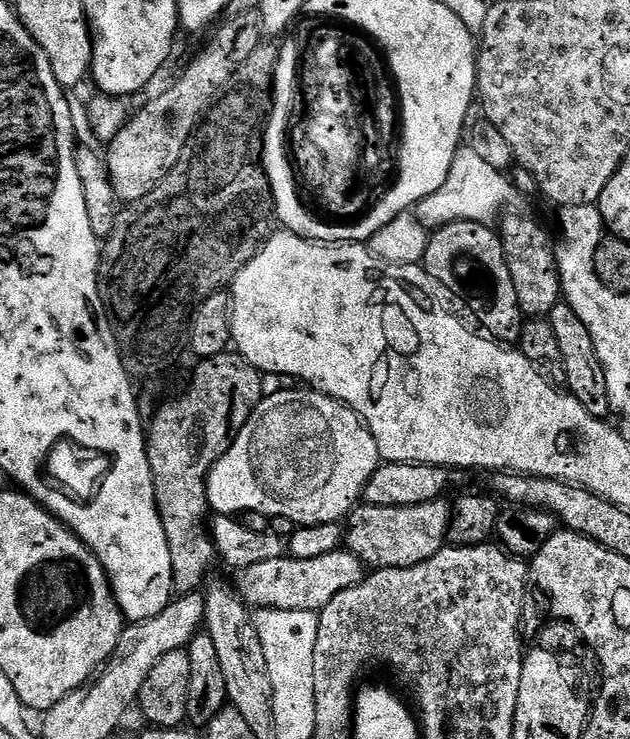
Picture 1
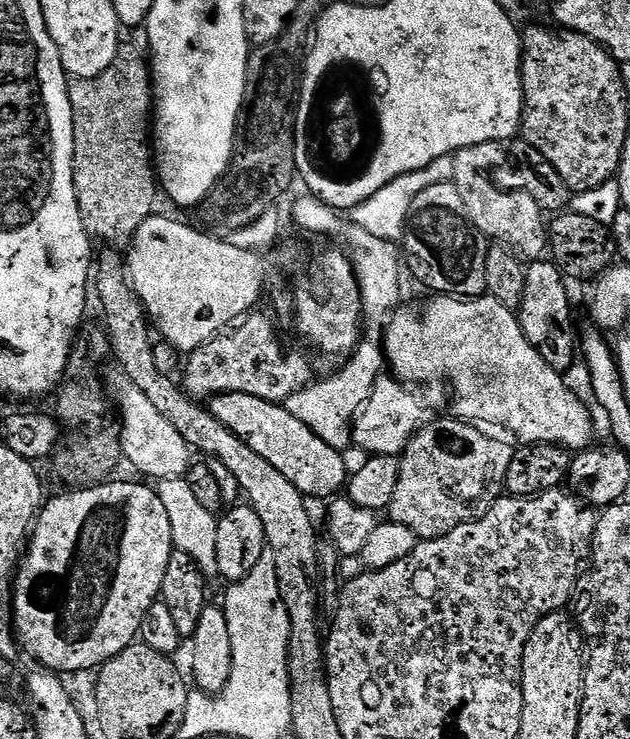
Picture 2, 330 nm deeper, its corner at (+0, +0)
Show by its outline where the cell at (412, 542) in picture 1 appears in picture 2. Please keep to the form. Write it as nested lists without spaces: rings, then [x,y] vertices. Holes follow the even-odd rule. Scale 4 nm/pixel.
[[[459,418],[436,420],[420,429],[412,441],[407,444],[400,456],[400,474],[394,498],[386,510],[391,523],[410,526],[421,540],[437,540],[439,536],[450,534],[463,524],[481,520],[496,501],[505,495],[506,470],[514,451],[513,445],[503,444],[500,440],[491,440],[475,423],[465,422]]]

